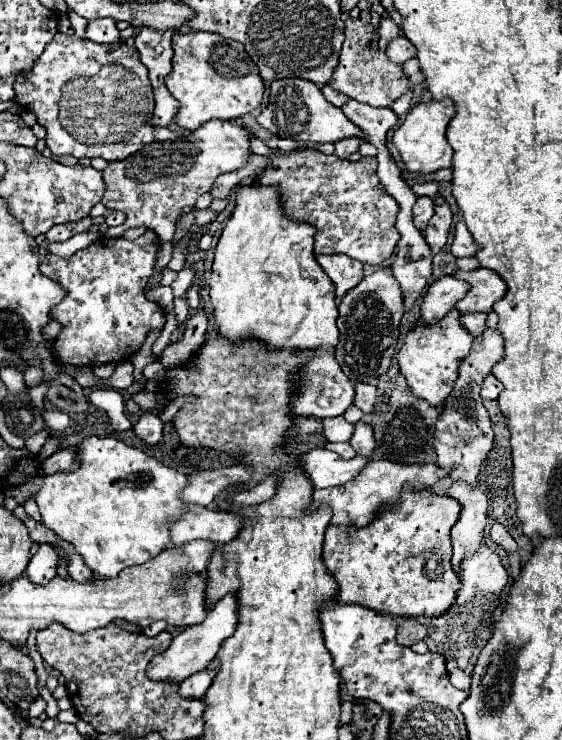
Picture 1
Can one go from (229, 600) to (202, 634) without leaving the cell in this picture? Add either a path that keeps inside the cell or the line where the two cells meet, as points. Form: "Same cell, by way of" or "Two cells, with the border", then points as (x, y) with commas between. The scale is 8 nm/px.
Same cell, by way of (221, 621)

